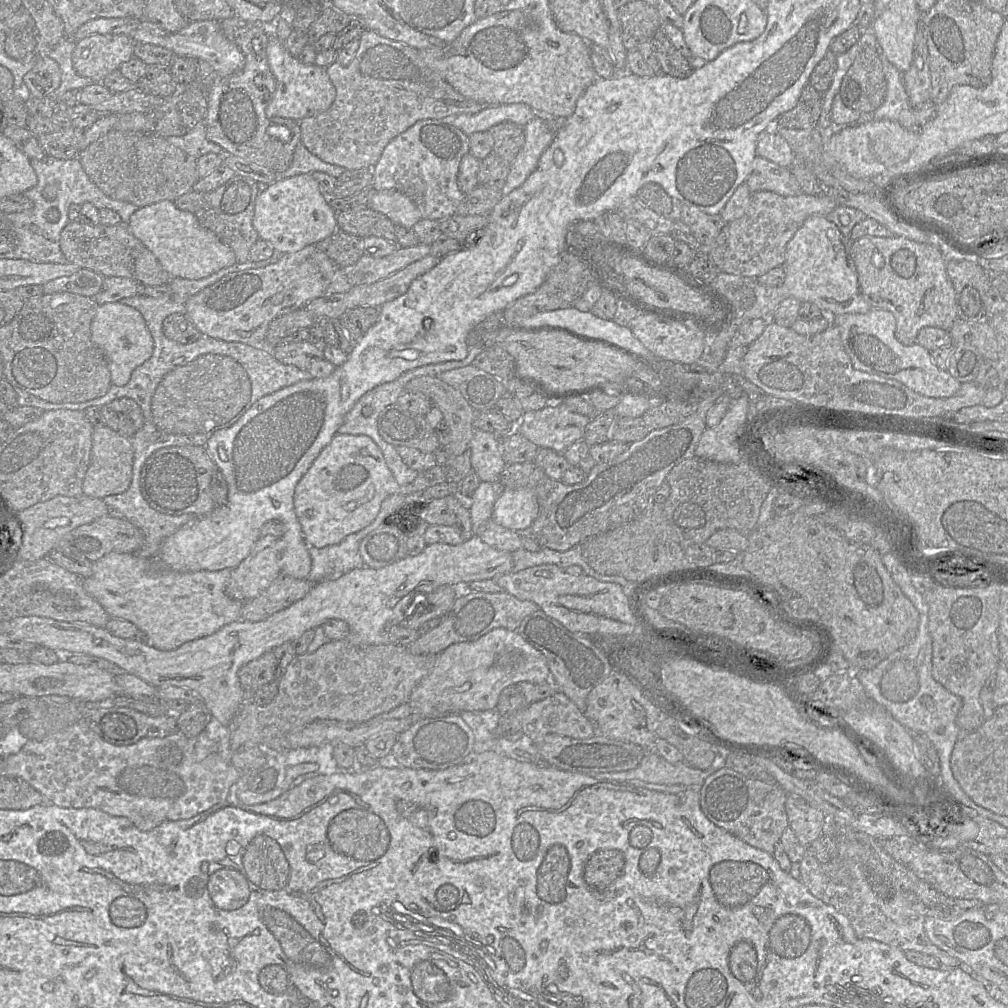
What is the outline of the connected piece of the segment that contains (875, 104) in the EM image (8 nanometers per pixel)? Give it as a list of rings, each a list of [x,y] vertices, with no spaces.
[[[864,46],[858,53],[847,73],[843,77],[838,94],[846,107],[857,110],[863,115],[871,115],[881,106],[886,97],[887,84],[881,63],[882,51],[879,46],[871,49]]]

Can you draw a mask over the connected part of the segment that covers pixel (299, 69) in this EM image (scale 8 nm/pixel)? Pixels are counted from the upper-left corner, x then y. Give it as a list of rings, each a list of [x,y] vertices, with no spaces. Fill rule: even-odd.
[[[272,33],[266,52],[269,67],[276,81],[274,96],[266,108],[268,117],[291,118],[300,121],[325,112],[331,107],[335,100],[336,90],[327,74],[327,67],[302,63],[297,57],[291,55],[284,42]]]

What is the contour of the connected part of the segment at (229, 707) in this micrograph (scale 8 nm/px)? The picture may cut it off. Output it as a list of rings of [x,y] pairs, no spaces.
[[[476,535],[459,545],[430,544],[420,554],[408,555],[386,567],[380,569],[363,567],[351,570],[339,578],[318,582],[314,584],[305,597],[265,620],[250,622],[239,619],[225,625],[213,634],[188,641],[174,650],[159,650],[146,642],[120,638],[112,635],[105,628],[87,623],[58,621],[39,616],[17,617],[8,621],[10,632],[5,634],[13,634],[54,651],[82,653],[103,658],[116,664],[124,672],[133,674],[156,687],[182,686],[190,688],[198,692],[199,699],[205,703],[212,717],[224,726],[228,726],[244,703],[244,692],[238,677],[238,671],[248,662],[267,652],[272,652],[274,648],[284,643],[296,640],[307,630],[322,626],[330,619],[340,619],[348,624],[349,635],[346,640],[349,643],[372,645],[373,637],[387,624],[401,623],[404,613],[415,595],[432,593],[442,586],[465,587],[474,581],[496,580],[498,576],[511,572],[512,566],[513,560],[510,552],[496,550],[485,544]]]

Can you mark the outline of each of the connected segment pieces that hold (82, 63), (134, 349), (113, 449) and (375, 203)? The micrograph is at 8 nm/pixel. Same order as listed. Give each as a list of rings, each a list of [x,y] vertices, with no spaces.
[[[93,34],[78,40],[72,53],[75,71],[91,82],[102,79],[130,60],[135,42],[123,34]]]
[[[120,302],[99,305],[91,323],[91,340],[104,354],[111,375],[111,384],[124,386],[135,368],[147,361],[154,341],[145,320],[136,309]]]
[[[105,425],[94,427],[91,459],[82,484],[83,495],[103,499],[125,492],[131,483],[132,465],[133,447],[130,439]]]
[[[394,190],[373,192],[367,207],[383,214],[395,225],[400,225],[407,230],[411,230],[418,221],[423,219],[414,202]]]

